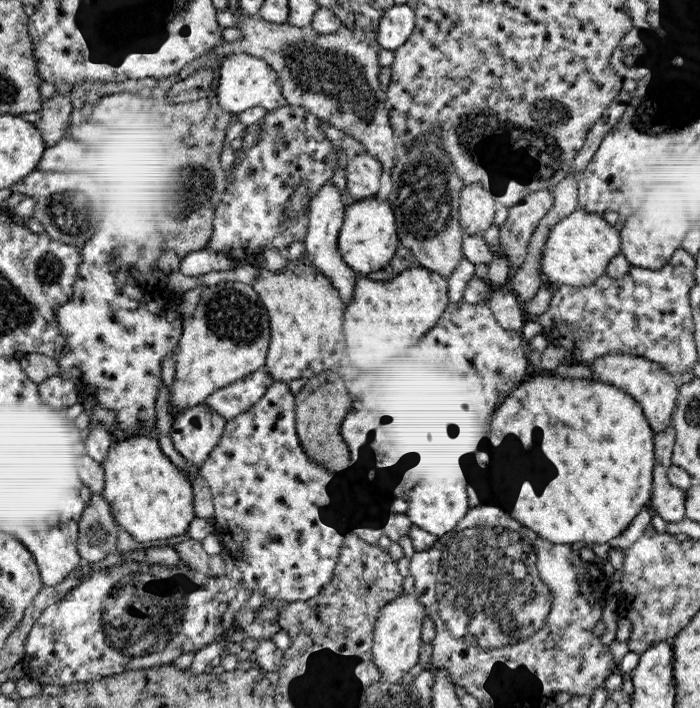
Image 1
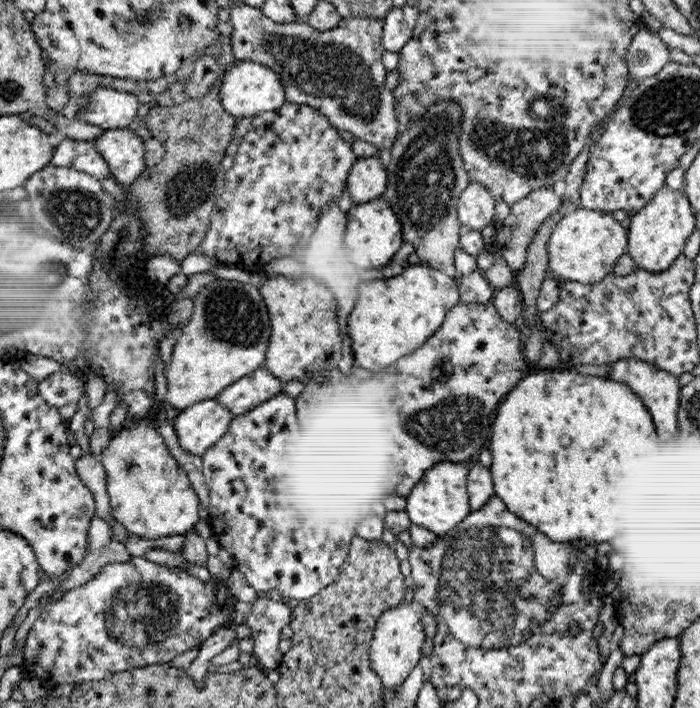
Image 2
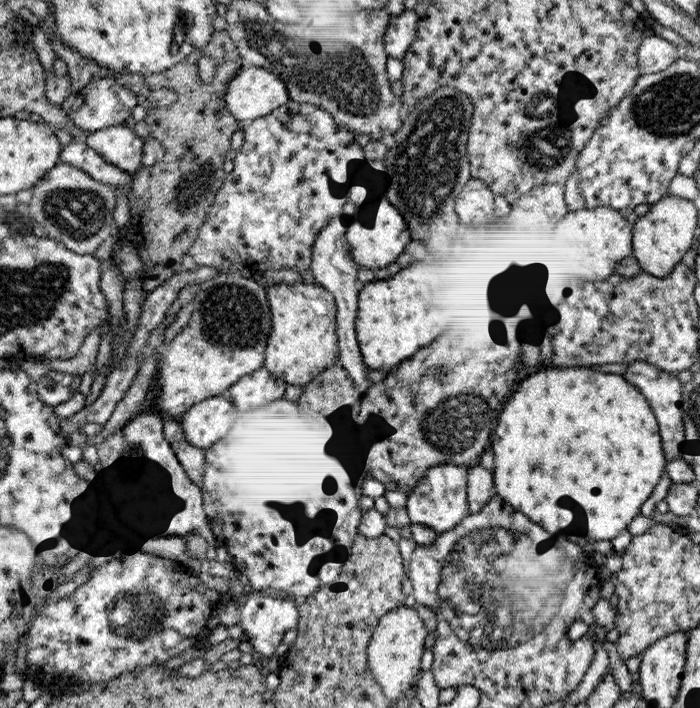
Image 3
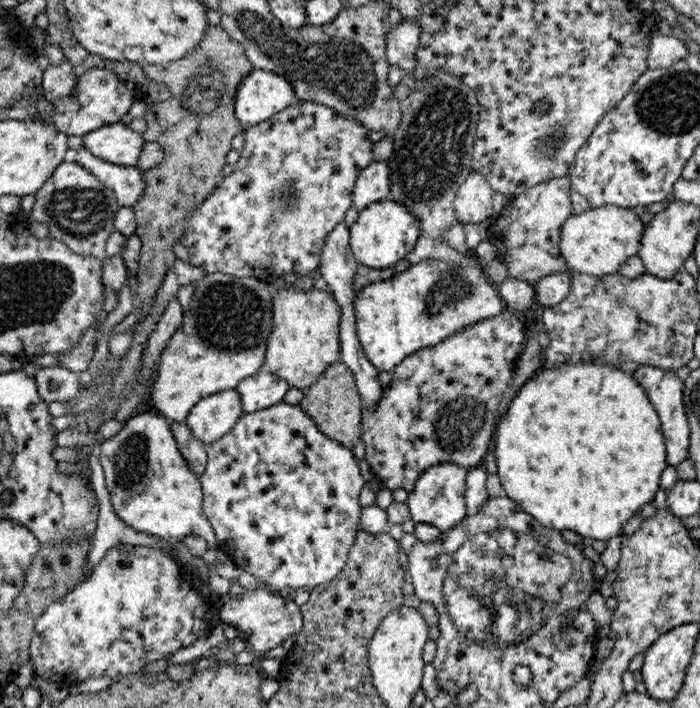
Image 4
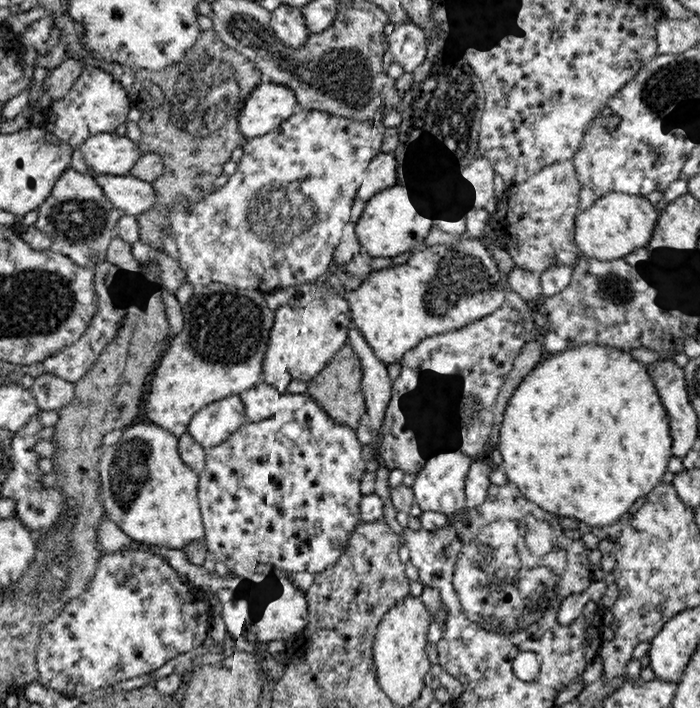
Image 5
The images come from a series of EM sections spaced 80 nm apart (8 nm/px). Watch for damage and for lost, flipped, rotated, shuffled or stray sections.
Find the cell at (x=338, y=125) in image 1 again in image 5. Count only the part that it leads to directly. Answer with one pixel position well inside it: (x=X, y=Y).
(x=341, y=71)

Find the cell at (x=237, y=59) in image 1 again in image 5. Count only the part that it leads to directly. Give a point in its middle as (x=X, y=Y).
(x=268, y=106)

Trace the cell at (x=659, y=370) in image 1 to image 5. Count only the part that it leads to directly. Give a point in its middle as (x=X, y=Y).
(x=670, y=380)

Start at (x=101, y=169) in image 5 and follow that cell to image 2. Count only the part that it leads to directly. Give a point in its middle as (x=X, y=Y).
(x=124, y=153)

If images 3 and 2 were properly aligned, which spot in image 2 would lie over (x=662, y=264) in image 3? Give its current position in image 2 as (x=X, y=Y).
(x=662, y=264)

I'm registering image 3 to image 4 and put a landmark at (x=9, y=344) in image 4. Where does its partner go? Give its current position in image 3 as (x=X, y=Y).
(x=9, y=344)

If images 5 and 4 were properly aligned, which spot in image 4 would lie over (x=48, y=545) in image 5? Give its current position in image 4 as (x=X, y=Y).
(x=50, y=535)

